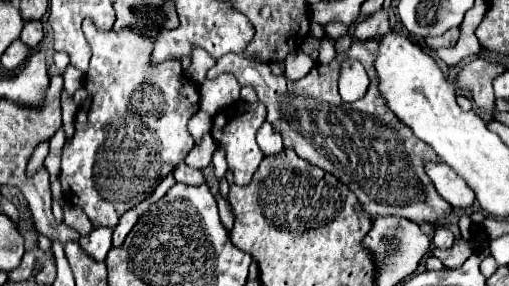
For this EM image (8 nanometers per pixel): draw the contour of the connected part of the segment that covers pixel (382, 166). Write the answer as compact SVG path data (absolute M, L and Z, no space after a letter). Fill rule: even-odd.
M377 39L353 41L351 47L337 53L331 63L315 63L311 71L297 81L291 81L285 75L273 75L265 63L257 65L245 57L225 55L207 71L207 79L221 73L233 73L241 85L253 87L259 101L267 107L267 121L285 139L285 147L293 147L301 159L329 171L349 185L371 217L397 215L415 223L435 221L451 211L451 205L441 201L441 195L435 193L433 183L423 171L423 161L437 161L437 153L423 141L417 141L411 129L405 129L405 125L389 113L385 101L381 101L377 77L373 77L375 53ZM343 59L361 61L371 81L365 97L355 103L343 103L337 91L337 75Z

